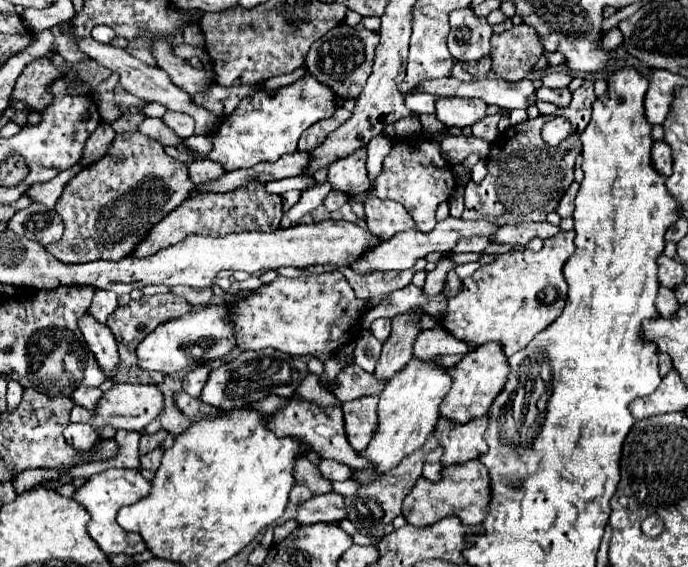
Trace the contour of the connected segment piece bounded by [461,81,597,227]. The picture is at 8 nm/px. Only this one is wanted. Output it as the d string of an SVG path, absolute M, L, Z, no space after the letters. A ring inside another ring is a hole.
M583 81L583 85L573 93L571 103L563 109L563 115L573 125L573 135L569 135L561 145L549 147L541 139L541 125L545 123L545 115L537 119L527 119L519 125L511 125L507 131L499 133L497 139L491 143L491 149L513 149L513 153L491 153L487 157L487 177L481 183L469 183L465 187L465 211L461 219L485 219L493 221L493 225L507 225L507 223L539 223L557 209L561 193L569 189L573 183L573 167L575 159L581 153L579 131L587 127L591 119L591 105L595 103L597 95L593 93L593 83ZM513 161L513 177L509 179L509 163ZM497 181L511 181L511 187L503 187L499 191Z

